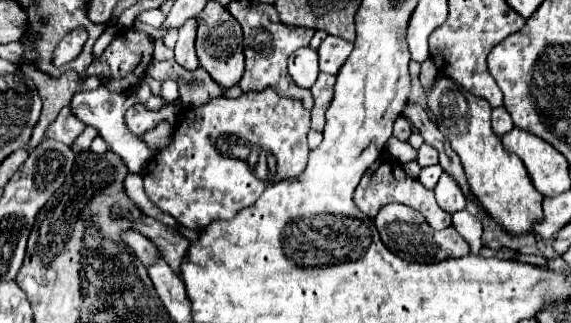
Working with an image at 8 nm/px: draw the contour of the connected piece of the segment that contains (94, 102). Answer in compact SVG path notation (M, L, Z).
M147 82L137 84L133 90L123 90L123 92L109 92L109 88L99 86L97 90L87 90L87 92L77 92L71 100L71 110L77 118L81 118L85 124L95 126L99 130L99 136L103 136L103 140L109 144L109 148L125 162L125 166L129 168L129 172L137 172L141 174L151 158L151 150L145 144L143 138L133 136L131 130L125 126L125 112L133 106L133 104L141 104L149 110L161 110L161 106L167 106L165 98L161 94L153 94Z

